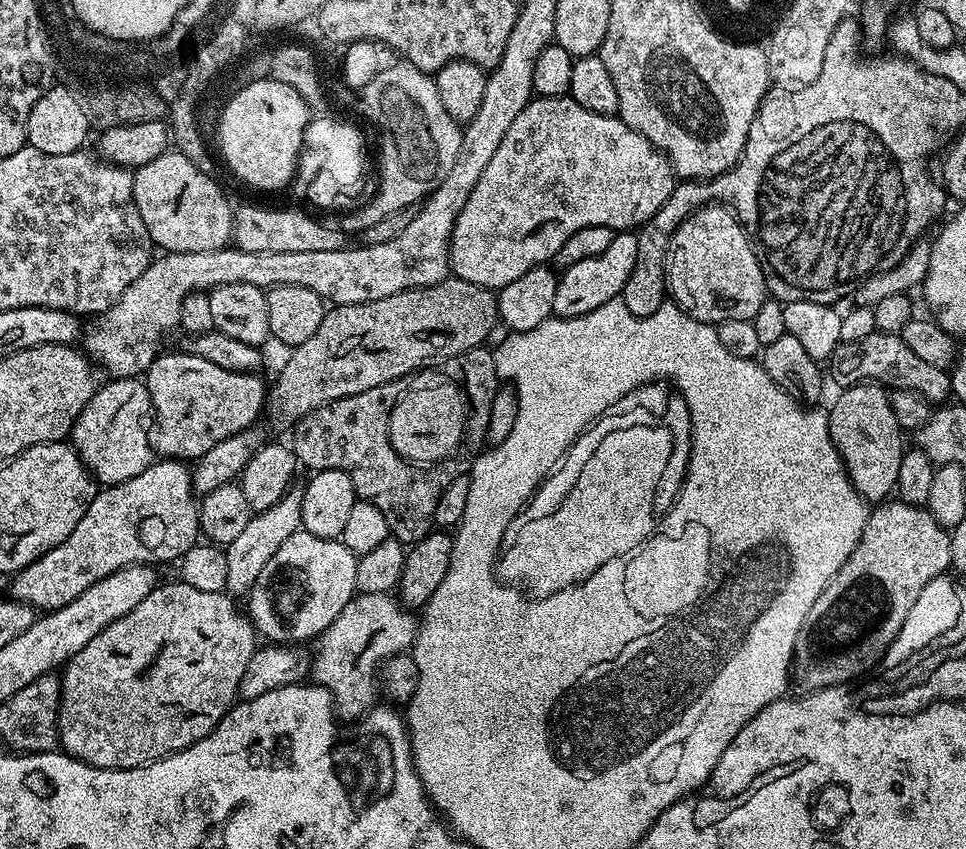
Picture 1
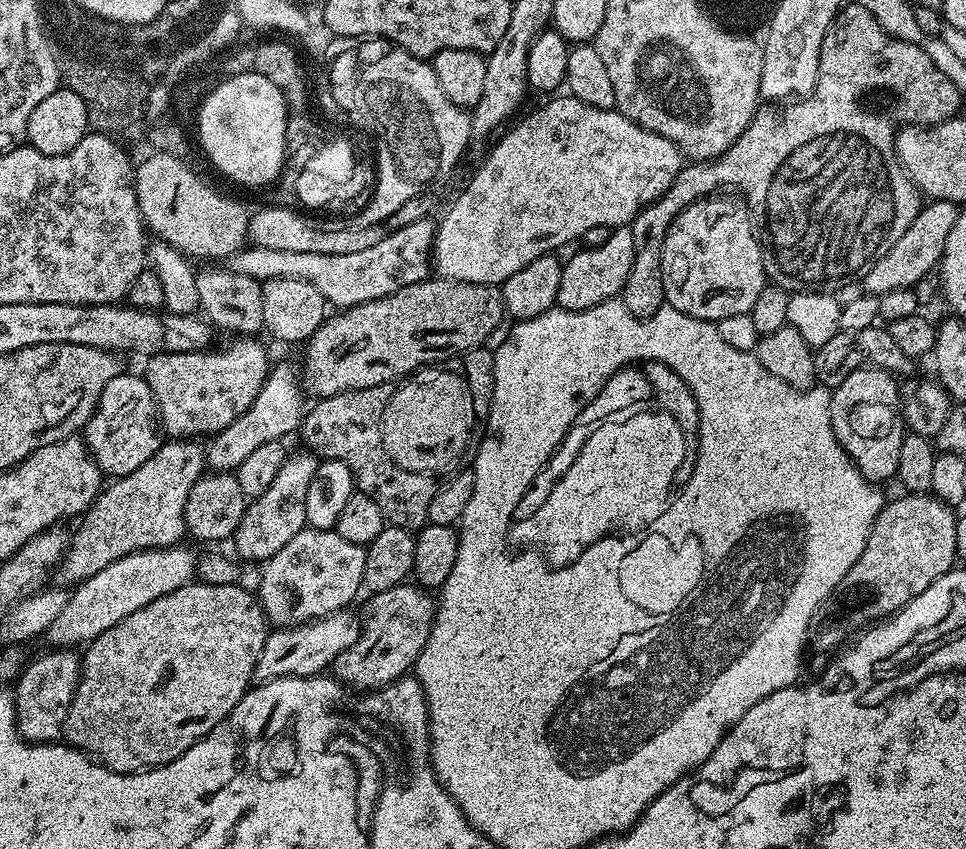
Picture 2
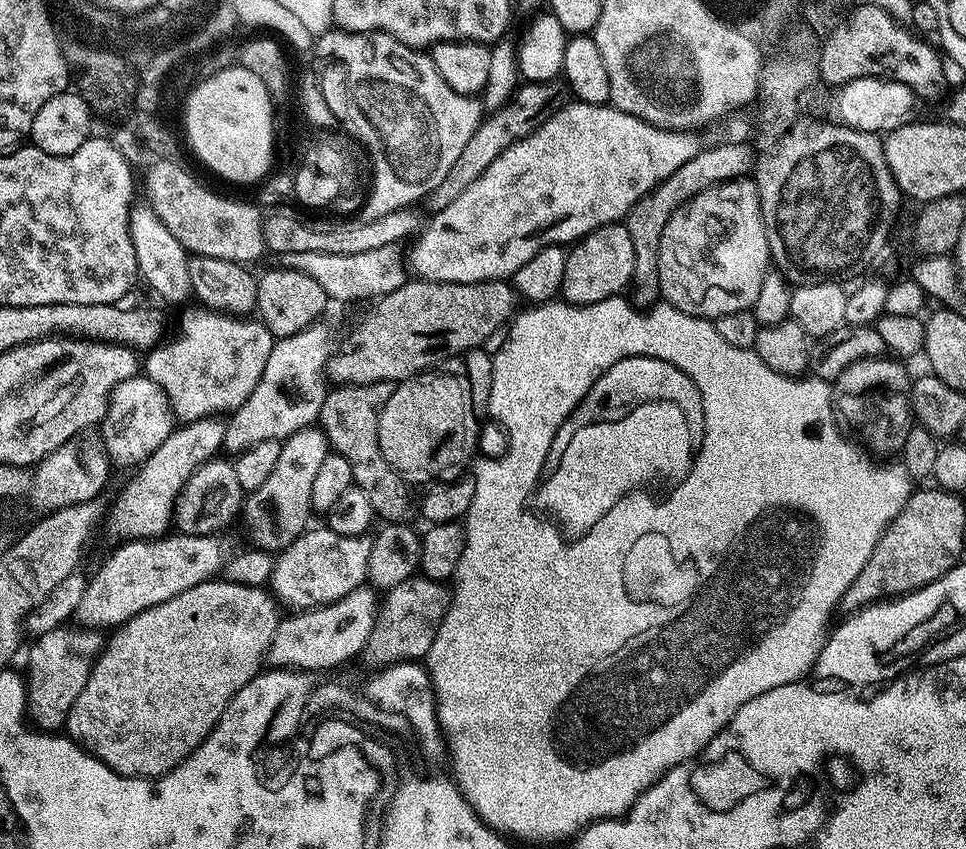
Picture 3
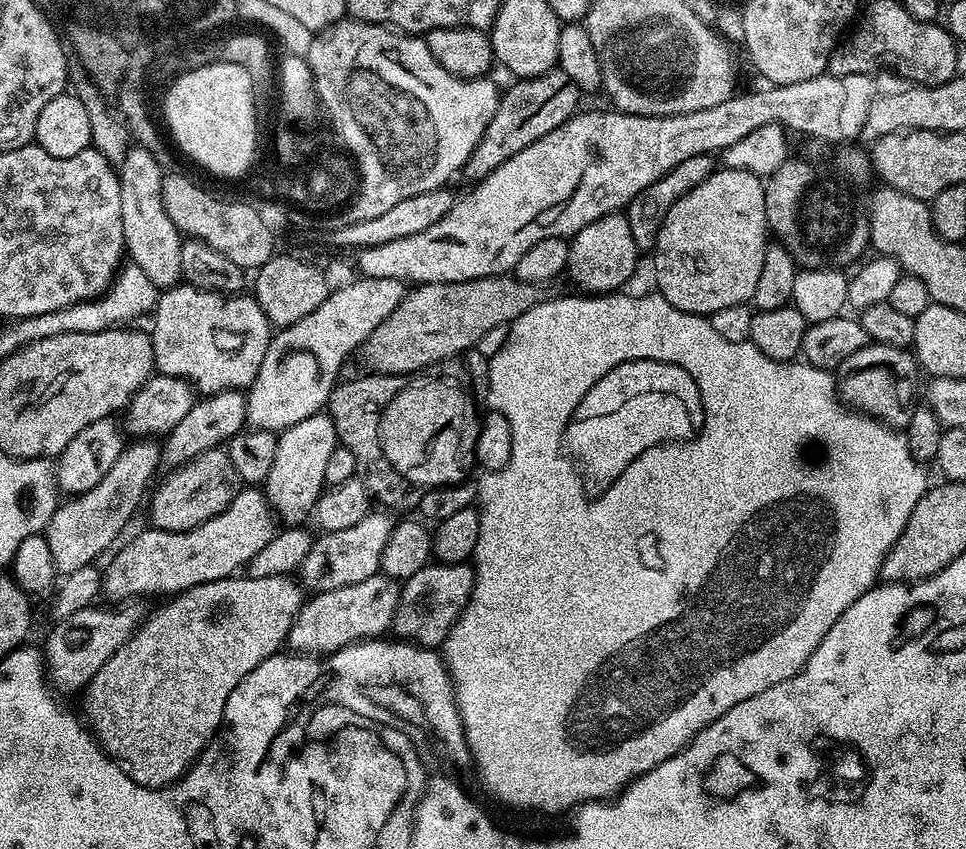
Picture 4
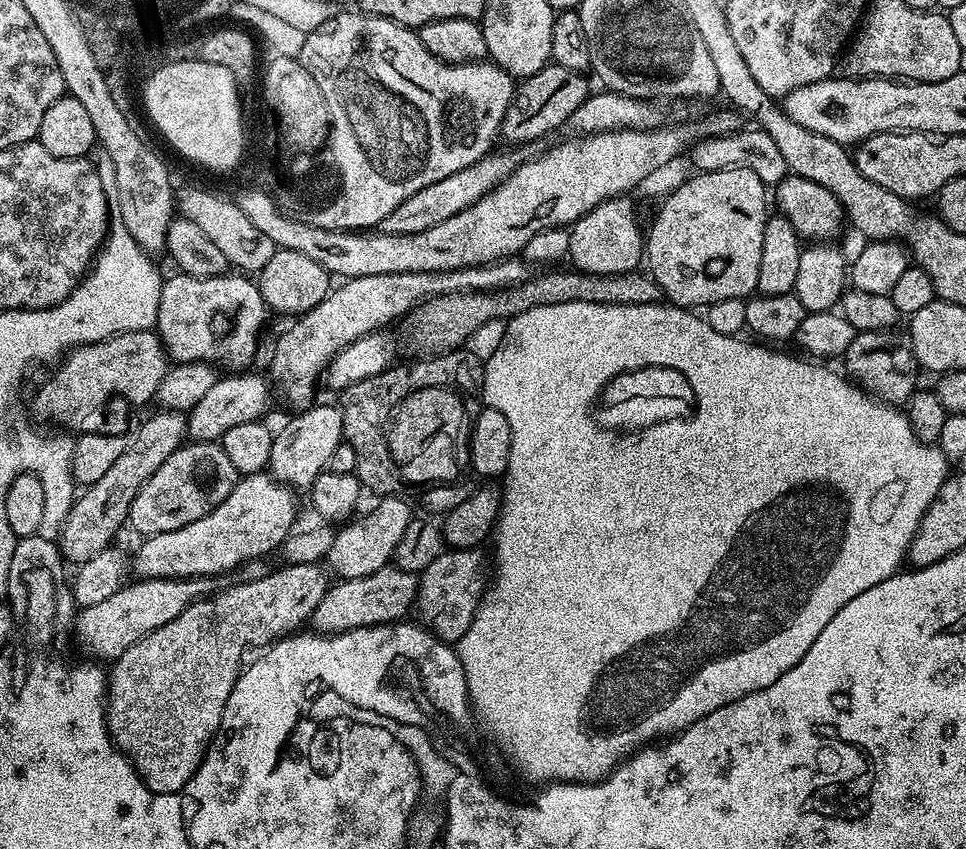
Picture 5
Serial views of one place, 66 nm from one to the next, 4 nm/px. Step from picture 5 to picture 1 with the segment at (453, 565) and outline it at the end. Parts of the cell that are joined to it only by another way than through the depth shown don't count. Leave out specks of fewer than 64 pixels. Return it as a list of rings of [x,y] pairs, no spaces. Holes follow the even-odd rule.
[[[365,592],[353,596],[352,601],[330,622],[325,632],[315,637],[316,653],[310,656],[310,676],[320,687],[325,688],[332,695],[334,707],[339,719],[359,721],[360,717],[371,710],[377,703],[378,673],[385,661],[400,653],[407,653],[416,643],[418,620],[409,609],[400,603],[395,595],[383,592],[382,594],[366,594]]]

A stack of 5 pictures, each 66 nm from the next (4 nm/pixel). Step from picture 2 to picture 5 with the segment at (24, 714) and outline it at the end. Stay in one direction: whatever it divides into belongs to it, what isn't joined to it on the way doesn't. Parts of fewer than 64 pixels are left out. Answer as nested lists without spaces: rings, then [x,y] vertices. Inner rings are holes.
[[[157,576],[133,579],[125,583],[118,594],[77,611],[74,617],[74,640],[76,636],[77,642],[92,655],[89,657],[100,662],[115,662],[126,650],[130,650],[130,646],[134,646],[134,642],[158,630],[158,626],[178,618],[186,606],[207,600],[217,588],[218,580],[215,576],[191,576],[181,580],[167,580]]]

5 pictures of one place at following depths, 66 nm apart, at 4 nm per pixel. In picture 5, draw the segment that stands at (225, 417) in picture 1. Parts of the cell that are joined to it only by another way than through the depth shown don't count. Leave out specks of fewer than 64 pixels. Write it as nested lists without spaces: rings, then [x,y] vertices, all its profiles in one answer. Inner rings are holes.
[[[225,274],[208,278],[175,275],[169,280],[167,277],[160,285],[158,318],[154,329],[164,344],[169,361],[189,364],[192,360],[202,360],[215,362],[221,369],[224,367],[224,370],[247,369],[251,365],[248,363],[256,356],[256,343],[260,340],[260,327],[263,326],[266,315],[259,283],[244,274]]]

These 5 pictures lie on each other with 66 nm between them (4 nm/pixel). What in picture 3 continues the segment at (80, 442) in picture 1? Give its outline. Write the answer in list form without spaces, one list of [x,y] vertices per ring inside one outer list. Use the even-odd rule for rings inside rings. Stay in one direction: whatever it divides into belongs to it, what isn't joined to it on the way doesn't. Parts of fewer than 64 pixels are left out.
[[[137,374],[114,386],[98,431],[100,441],[104,443],[106,454],[113,465],[139,466],[146,458],[150,458],[150,454],[154,454],[154,450],[158,450],[158,446],[162,446],[162,442],[166,442],[166,438],[170,438],[172,429],[177,427],[177,424],[164,391],[150,377]]]

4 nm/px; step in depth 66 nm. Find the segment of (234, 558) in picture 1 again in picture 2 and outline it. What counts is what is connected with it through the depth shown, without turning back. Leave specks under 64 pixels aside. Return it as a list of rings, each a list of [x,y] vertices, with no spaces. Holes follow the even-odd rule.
[[[289,451],[287,458],[282,462],[282,470],[278,470],[274,482],[270,482],[270,490],[255,497],[245,507],[242,522],[238,522],[238,530],[234,537],[237,552],[235,555],[241,561],[269,560],[271,556],[278,554],[278,550],[282,550],[282,546],[286,546],[286,542],[290,542],[290,538],[294,538],[294,534],[306,527],[306,490],[310,487],[310,478],[314,478],[314,470],[318,470],[320,460],[314,452],[299,451]]]

